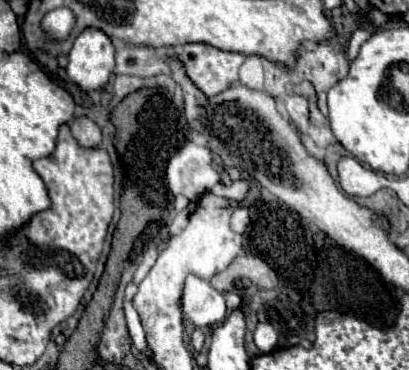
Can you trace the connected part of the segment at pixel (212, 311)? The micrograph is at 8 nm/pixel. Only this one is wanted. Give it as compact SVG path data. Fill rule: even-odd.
M188 275L182 289L182 311L196 327L210 327L226 317L226 301L208 281Z

